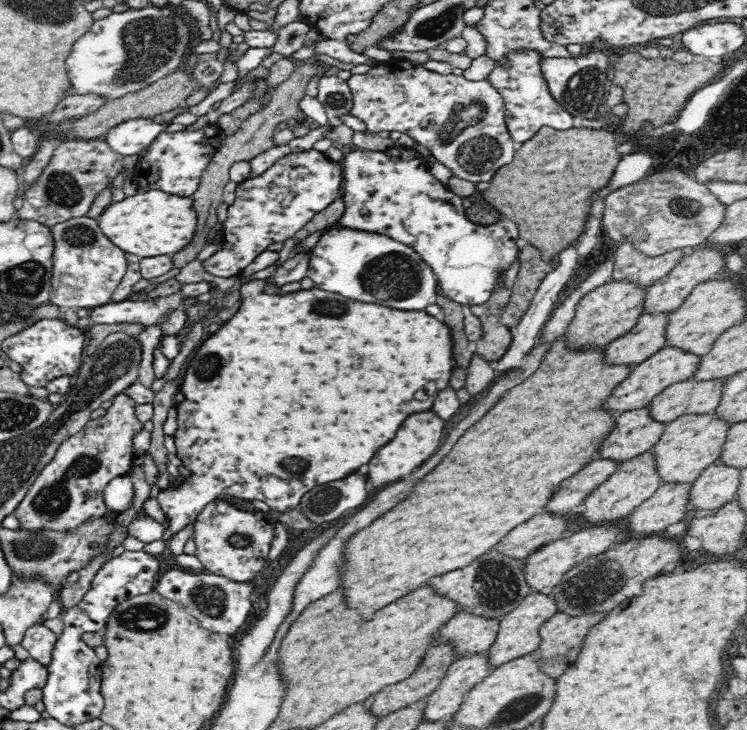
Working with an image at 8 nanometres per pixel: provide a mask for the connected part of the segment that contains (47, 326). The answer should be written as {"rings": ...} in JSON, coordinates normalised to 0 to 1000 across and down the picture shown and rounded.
{"rings":[[[59,437],[29,449],[24,458],[17,458],[1,468],[1,478],[19,495],[29,501],[28,516],[36,529],[60,530],[67,521],[99,512],[110,499],[110,485],[118,470],[116,453],[88,445],[79,437]]]}

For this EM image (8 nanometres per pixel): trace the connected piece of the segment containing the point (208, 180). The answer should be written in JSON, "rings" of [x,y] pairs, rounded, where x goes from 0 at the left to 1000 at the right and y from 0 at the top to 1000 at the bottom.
{"rings":[[[414,81],[407,89],[396,90],[394,99],[378,115],[365,121],[361,140],[356,144],[356,148],[347,151],[337,159],[332,159],[332,163],[327,164],[327,167],[319,168],[321,177],[316,184],[305,186],[300,192],[299,200],[289,208],[289,212],[278,223],[276,234],[270,238],[265,259],[256,268],[258,284],[264,290],[262,315],[258,329],[242,345],[236,345],[229,351],[233,366],[244,367],[248,362],[257,359],[270,340],[278,336],[280,326],[286,321],[286,316],[295,311],[295,305],[289,300],[289,285],[299,275],[297,260],[300,260],[305,248],[309,247],[307,244],[309,227],[316,222],[333,221],[340,214],[345,214],[372,200],[367,193],[371,173],[398,156],[400,151],[399,137],[407,132],[414,111],[422,108],[423,99],[428,99],[428,93],[431,93],[426,86]]]}

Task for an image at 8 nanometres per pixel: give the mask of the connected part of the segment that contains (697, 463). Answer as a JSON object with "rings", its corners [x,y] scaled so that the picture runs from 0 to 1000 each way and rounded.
{"rings":[[[954,566],[909,570],[905,575],[892,579],[889,592],[870,616],[884,660],[888,663],[929,660],[944,641],[961,630],[975,586],[975,579],[961,574]]]}

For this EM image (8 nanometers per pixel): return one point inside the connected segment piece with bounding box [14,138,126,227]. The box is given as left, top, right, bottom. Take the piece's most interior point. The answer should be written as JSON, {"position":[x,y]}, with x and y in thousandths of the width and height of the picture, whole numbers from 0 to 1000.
{"position":[107,232]}

